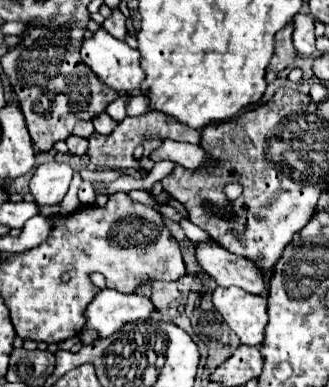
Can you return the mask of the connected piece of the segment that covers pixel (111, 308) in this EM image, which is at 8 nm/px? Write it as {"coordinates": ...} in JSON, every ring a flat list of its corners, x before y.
{"coordinates":[[104,288,86,308,84,330,96,330,98,338,108,338,128,322,146,320,154,306,146,296,120,294]]}

